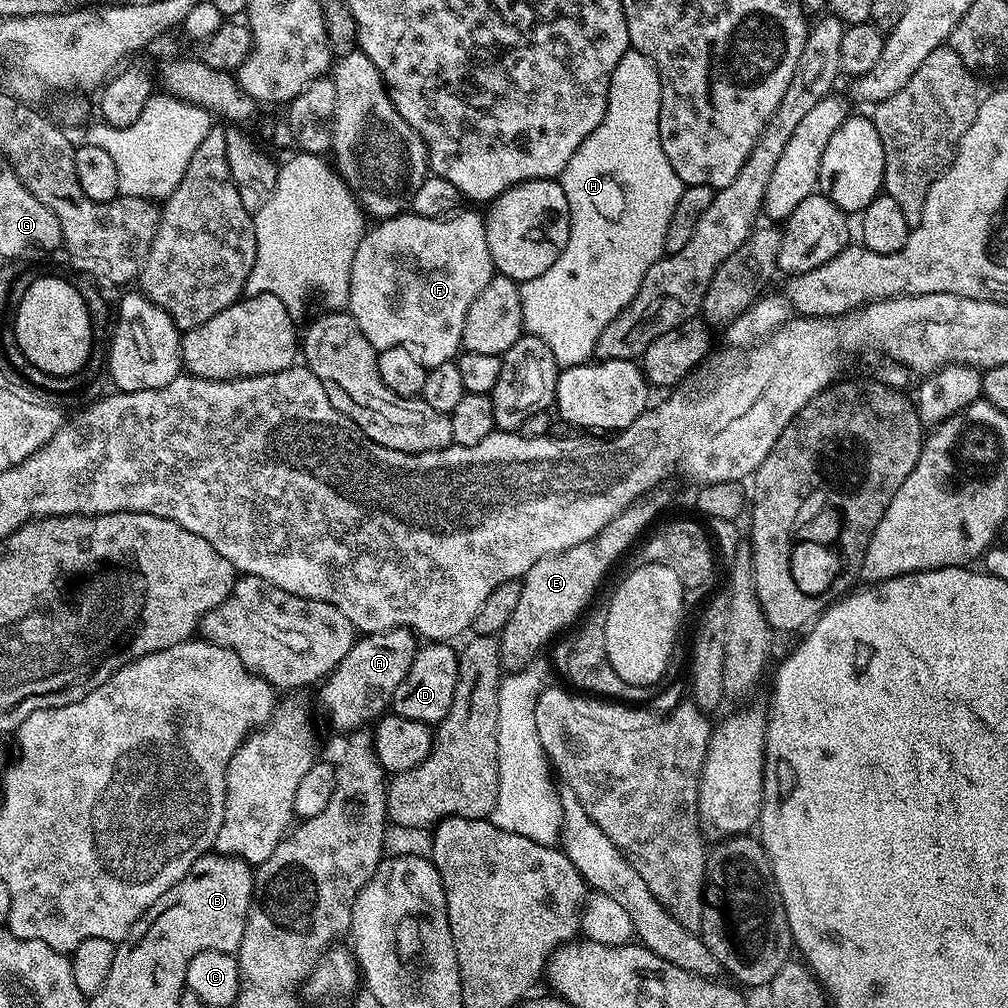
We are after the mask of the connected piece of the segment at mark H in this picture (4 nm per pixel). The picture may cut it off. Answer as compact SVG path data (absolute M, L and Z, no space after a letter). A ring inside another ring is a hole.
M629 50L618 62L610 78L606 114L595 130L578 146L574 158L566 162L558 179L570 206L570 234L562 254L554 266L538 278L520 284L522 318L527 335L542 338L550 346L561 369L589 363L596 349L598 338L610 322L638 294L645 274L665 255L666 226L670 214L678 206L685 184L674 174L674 166L662 150L658 134L660 113L660 79L652 60L642 53Z

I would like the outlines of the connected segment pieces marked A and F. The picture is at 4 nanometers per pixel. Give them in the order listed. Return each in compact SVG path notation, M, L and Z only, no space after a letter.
M403 626L359 637L335 671L329 673L324 702L333 722L341 728L341 733L347 734L361 727L368 721L366 719L373 715L374 718L382 710L383 704L385 707L392 690L401 684L420 649L411 631L411 627Z
M464 212L461 216L456 215L452 214L447 218L438 220L415 214L390 216L373 223L376 225L373 226L372 224L364 233L361 245L358 246L357 254L354 256L354 262L350 269L349 298L346 308L354 318L354 322L358 322L358 330L362 330L362 334L366 334L366 342L370 342L370 346L374 346L377 353L386 350L390 346L402 346L410 349L422 362L422 366L427 369L434 366L442 366L443 364L451 364L457 359L458 353L461 351L462 326L466 322L466 314L470 310L470 302L474 302L474 298L478 298L478 294L482 294L482 290L486 290L486 286L492 281L494 269L492 259L490 258L490 246L486 246L484 216L480 214L475 216L472 212Z

